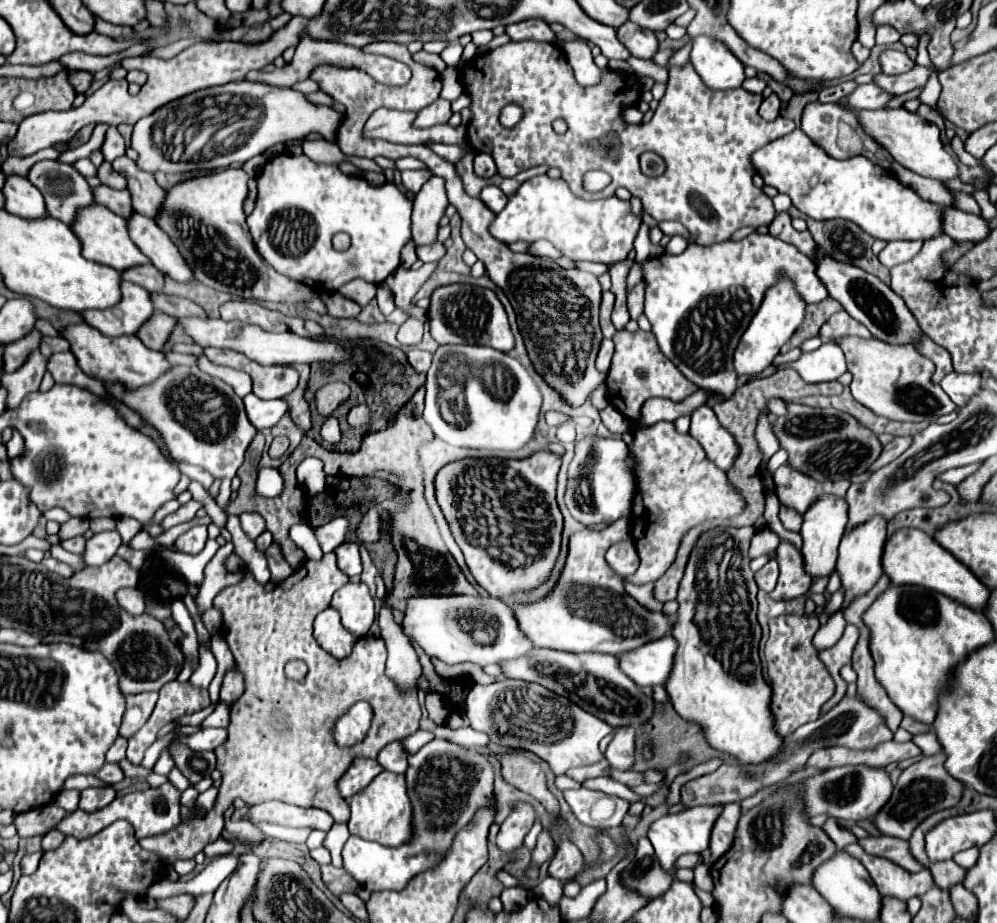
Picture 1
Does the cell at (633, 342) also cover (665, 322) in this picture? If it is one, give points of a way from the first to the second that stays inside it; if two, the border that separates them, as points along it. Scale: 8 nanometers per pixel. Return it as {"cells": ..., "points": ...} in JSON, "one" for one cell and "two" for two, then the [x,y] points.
{"cells":"two","points":[[652,332],[655,334],[658,346],[665,354],[665,357],[689,381],[692,381],[700,388]]}

